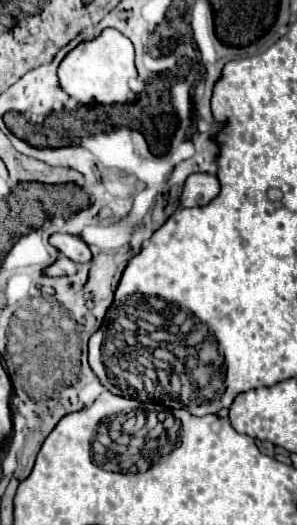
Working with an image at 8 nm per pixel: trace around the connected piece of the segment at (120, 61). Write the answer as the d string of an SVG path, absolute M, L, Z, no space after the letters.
M103 29L99 37L79 43L63 57L59 65L59 83L73 97L67 103L69 112L79 106L74 99L81 105L91 105L91 103L111 105L111 103L133 101L135 93L131 93L131 89L127 87L129 79L133 77L137 77L133 63L133 45L117 29Z

